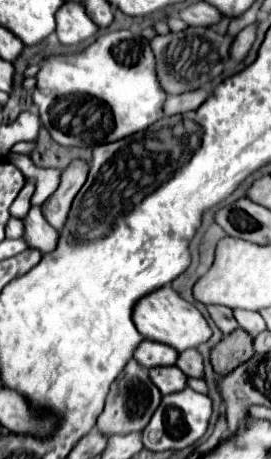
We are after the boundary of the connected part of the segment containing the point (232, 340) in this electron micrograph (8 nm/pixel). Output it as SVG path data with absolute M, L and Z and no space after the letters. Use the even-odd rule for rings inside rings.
M237 328L211 350L211 364L217 376L227 376L229 372L233 372L233 368L237 368L237 364L243 364L253 356L253 338L245 330Z

